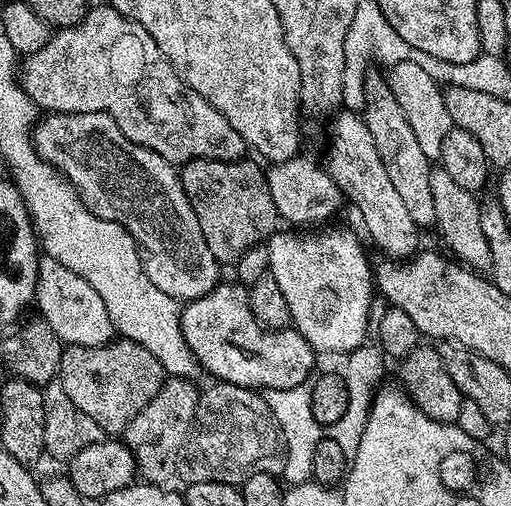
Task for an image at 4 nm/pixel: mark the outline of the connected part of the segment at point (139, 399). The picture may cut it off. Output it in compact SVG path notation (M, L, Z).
M120 337L102 347L65 346L58 381L70 396L70 401L74 401L74 405L78 405L78 409L82 409L82 413L86 413L90 421L98 424L105 436L116 437L127 429L130 421L138 417L138 413L142 413L142 409L146 409L146 405L150 405L150 401L154 401L154 393L162 389L165 378L164 366L160 364L158 357L154 357L154 353L150 353L150 349L142 349L142 345Z

